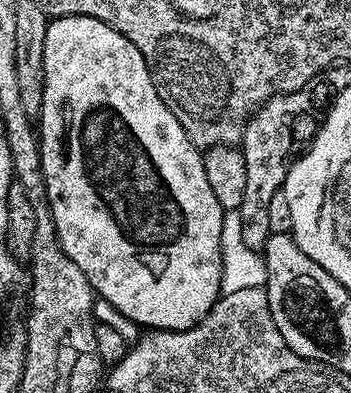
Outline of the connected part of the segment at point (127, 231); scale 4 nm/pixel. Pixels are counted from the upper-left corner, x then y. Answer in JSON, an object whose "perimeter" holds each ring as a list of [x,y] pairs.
{"perimeter":[[[89,16],[56,18],[48,25],[45,36],[45,96],[37,119],[37,137],[47,199],[53,212],[59,243],[65,256],[69,256],[69,260],[73,260],[81,272],[85,272],[96,295],[140,328],[187,330],[198,324],[221,297],[221,228],[225,212],[221,204],[217,204],[217,196],[213,196],[209,180],[205,180],[203,154],[192,144],[189,136],[185,136],[185,128],[181,128],[177,116],[165,108],[161,96],[157,96],[157,88],[141,52],[137,52],[137,48],[133,48],[133,44],[129,44],[121,32]]]}

